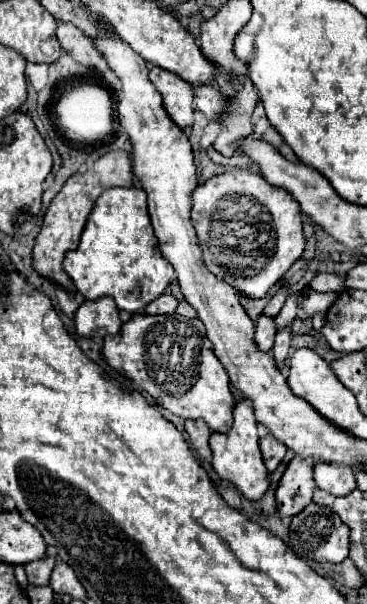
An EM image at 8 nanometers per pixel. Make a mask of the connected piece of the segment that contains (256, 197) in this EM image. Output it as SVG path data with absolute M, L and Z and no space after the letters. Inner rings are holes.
M232 169L222 175L208 179L198 185L192 193L192 225L198 235L198 245L204 257L204 263L210 273L218 279L230 283L242 295L252 299L260 299L268 293L268 289L292 267L292 263L304 251L304 235L302 235L302 213L296 199L280 187L266 183L266 179L258 173L250 173L244 169ZM260 205L266 207L270 219L260 219Z

